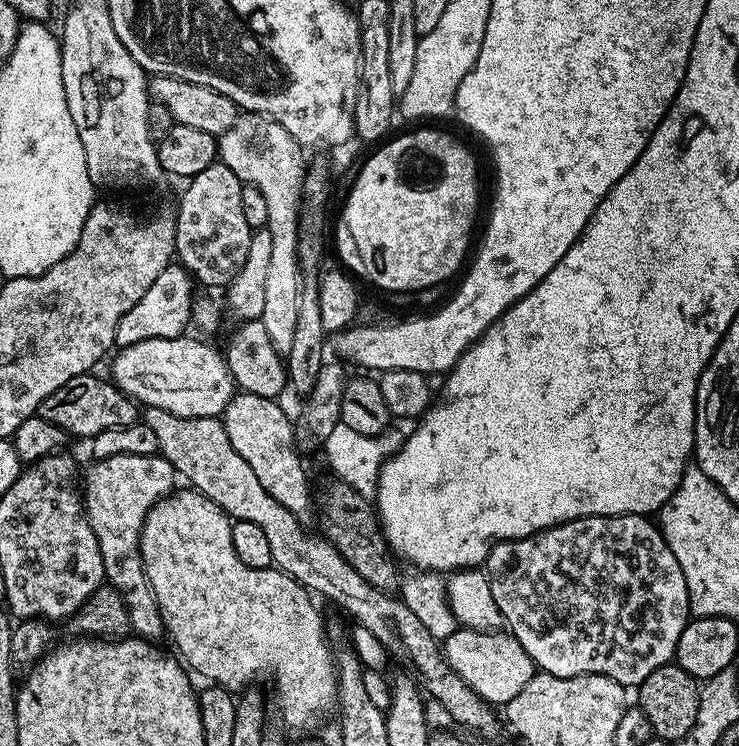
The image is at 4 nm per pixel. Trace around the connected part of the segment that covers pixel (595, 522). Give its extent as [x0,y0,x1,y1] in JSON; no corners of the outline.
[482,516,690,686]

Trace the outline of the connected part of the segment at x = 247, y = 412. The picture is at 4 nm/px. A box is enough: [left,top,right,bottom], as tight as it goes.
[222,391,314,522]

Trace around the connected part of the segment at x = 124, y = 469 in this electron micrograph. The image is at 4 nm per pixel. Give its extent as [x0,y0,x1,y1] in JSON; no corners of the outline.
[82,454,178,642]

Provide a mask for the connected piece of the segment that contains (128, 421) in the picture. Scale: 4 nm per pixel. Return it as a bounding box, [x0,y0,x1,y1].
[38,374,138,438]

